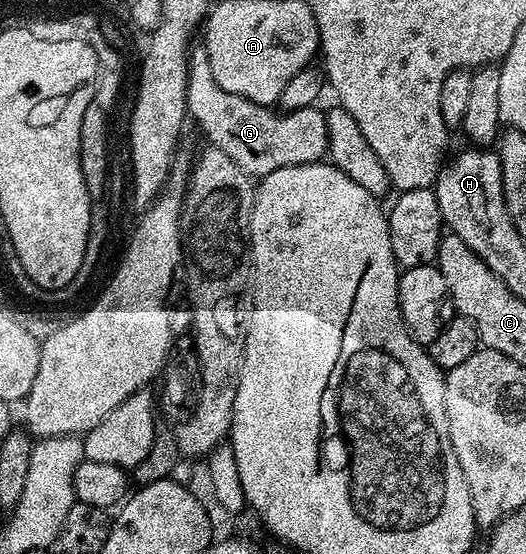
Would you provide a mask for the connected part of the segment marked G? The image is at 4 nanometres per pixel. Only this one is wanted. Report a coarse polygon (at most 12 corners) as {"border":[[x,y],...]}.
{"border":[[202,45],[187,114],[249,177],[328,153],[319,106],[281,113],[226,93]]}

